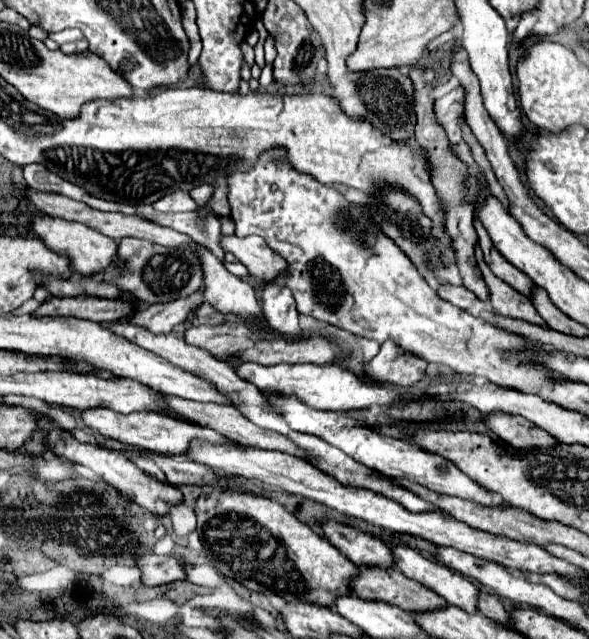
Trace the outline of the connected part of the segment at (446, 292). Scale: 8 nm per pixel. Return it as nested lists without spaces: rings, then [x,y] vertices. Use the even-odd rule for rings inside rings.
[[[441,285],[439,291],[437,291],[439,297],[443,297],[445,301],[461,307],[461,309],[469,309],[471,303],[477,301],[477,295],[471,293],[469,289],[465,289],[463,285],[461,287],[453,287],[453,285]]]

